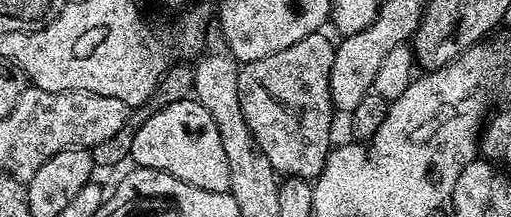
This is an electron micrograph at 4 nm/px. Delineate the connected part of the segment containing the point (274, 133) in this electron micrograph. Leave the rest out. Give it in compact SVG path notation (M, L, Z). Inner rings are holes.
M318 32L303 36L283 52L244 63L238 69L243 116L278 175L313 180L325 167L335 115L331 100L331 64L335 56L334 39Z

